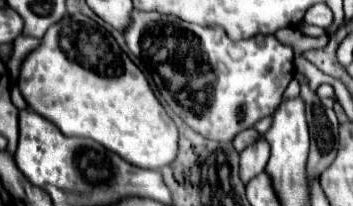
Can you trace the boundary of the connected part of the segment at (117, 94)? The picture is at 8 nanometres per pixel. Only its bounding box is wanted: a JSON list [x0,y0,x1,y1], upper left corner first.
[19,20,179,170]

